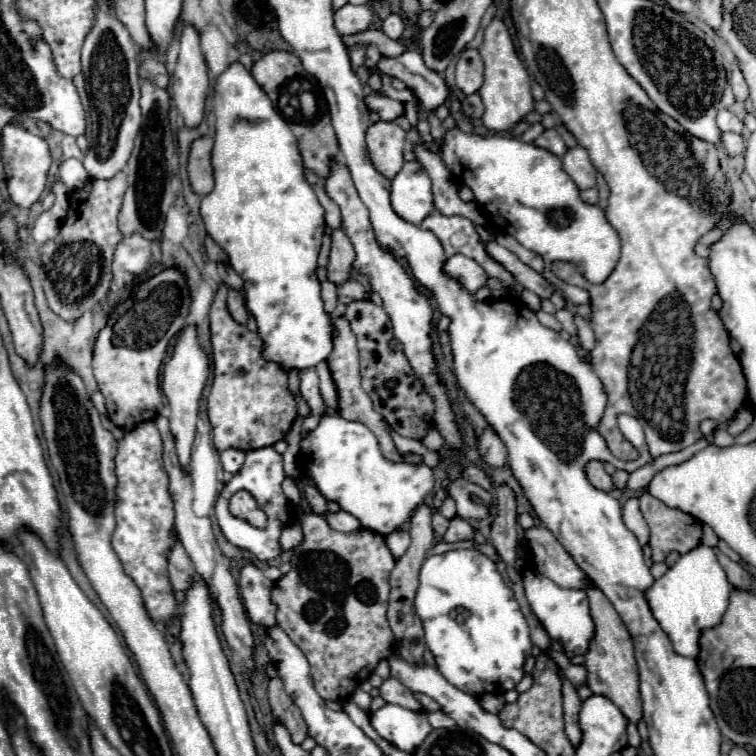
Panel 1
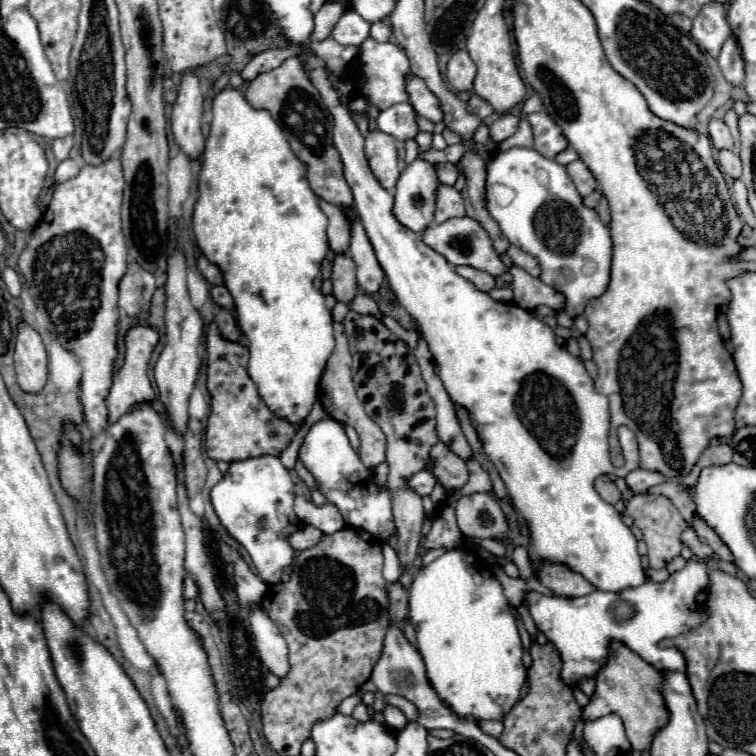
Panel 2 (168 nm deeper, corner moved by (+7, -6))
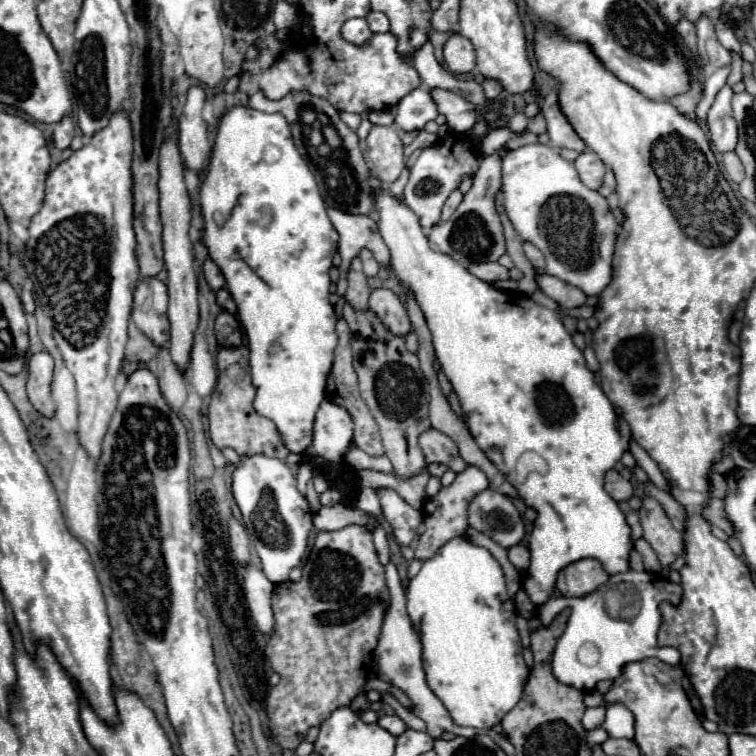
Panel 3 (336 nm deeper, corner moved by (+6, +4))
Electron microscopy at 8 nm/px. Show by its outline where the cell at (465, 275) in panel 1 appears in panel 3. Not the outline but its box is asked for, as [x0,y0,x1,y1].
[468,262,508,282]

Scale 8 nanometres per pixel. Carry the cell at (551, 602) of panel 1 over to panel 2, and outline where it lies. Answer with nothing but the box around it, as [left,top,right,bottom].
[527,562,709,686]

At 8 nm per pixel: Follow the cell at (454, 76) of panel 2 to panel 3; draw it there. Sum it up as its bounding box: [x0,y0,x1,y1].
[444,34,476,74]

